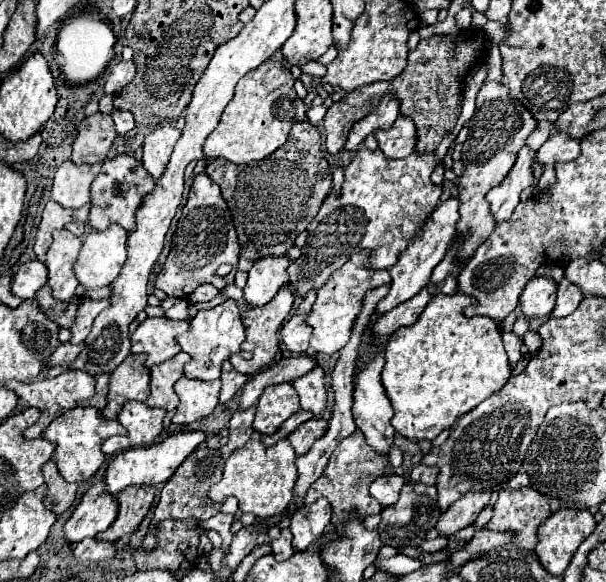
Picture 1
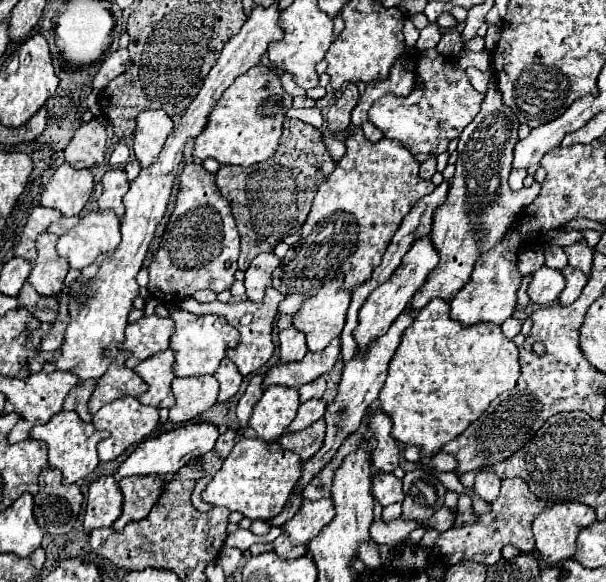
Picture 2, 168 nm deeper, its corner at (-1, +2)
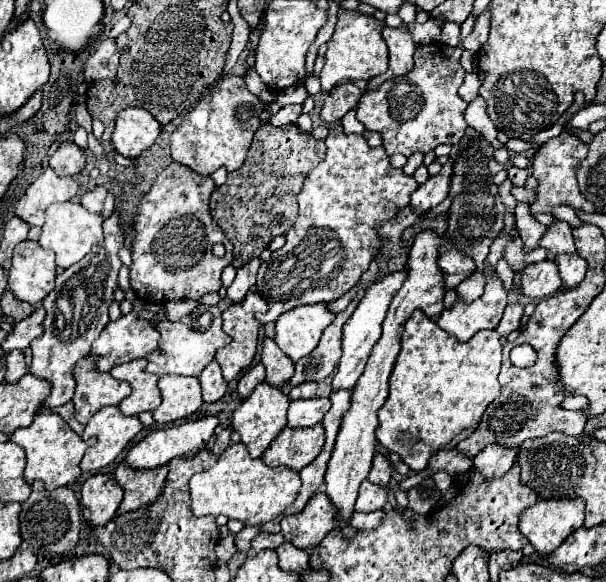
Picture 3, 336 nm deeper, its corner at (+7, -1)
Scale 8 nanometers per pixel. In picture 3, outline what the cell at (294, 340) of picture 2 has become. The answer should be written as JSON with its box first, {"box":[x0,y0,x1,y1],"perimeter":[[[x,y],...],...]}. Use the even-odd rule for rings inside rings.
{"box":[262,338,294,388],"perimeter":[[[266,338],[264,340],[264,350],[262,350],[262,364],[266,368],[266,382],[276,388],[284,388],[286,382],[294,374],[294,364],[292,360],[276,346],[274,340]]]}

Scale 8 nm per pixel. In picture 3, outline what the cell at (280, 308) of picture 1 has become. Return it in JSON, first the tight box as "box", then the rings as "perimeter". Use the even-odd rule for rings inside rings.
{"box":[216,292,264,382],"perimeter":[[[248,292],[244,302],[232,304],[222,312],[224,332],[232,336],[232,342],[216,352],[216,362],[220,364],[226,382],[250,368],[258,342],[258,322],[254,318],[254,312],[264,310],[264,298],[258,292]]]}

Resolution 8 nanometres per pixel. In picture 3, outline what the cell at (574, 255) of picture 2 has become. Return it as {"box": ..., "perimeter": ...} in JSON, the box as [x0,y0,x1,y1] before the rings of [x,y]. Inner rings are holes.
{"box":[538,220,576,260],"perimeter":[[[556,220],[554,224],[550,224],[544,232],[544,236],[540,238],[538,246],[546,248],[548,252],[548,260],[554,260],[558,254],[564,254],[564,252],[576,252],[576,246],[574,246],[574,238],[572,238],[572,228],[568,222],[562,222],[562,220]]]}

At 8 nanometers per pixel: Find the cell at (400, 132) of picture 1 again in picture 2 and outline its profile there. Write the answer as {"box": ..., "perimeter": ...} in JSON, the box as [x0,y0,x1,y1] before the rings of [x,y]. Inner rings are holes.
{"box":[368,49,484,155],"perimeter":[[[436,49],[422,51],[418,61],[418,77],[424,81],[424,87],[416,87],[406,99],[386,95],[384,99],[376,101],[368,111],[370,121],[384,133],[384,137],[398,139],[414,155],[446,151],[448,143],[458,137],[476,111],[480,111],[480,101],[484,97],[470,85],[464,69],[456,69],[452,65],[452,59],[442,57]]]}

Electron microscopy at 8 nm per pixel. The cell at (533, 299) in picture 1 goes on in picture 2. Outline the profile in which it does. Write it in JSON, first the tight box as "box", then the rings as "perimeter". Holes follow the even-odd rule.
{"box":[528,267,566,307],"perimeter":[[[540,267],[540,269],[532,275],[532,281],[530,281],[530,285],[528,285],[530,301],[548,307],[548,305],[556,303],[556,299],[560,297],[564,285],[566,285],[566,283],[564,283],[564,277],[562,277],[560,271],[550,269],[550,267]]]}

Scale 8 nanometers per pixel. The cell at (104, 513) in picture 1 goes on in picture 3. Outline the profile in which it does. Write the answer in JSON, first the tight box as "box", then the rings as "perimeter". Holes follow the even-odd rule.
{"box":[82,474,122,526],"perimeter":[[[94,474],[82,484],[82,514],[90,526],[106,524],[114,518],[122,502],[122,486],[110,474]]]}

